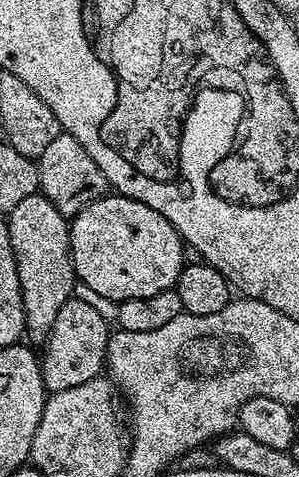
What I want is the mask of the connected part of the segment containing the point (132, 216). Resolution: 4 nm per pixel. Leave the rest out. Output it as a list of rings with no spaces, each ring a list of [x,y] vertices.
[[[108,195],[89,203],[85,211],[70,218],[71,262],[75,268],[77,281],[85,284],[97,294],[116,302],[129,299],[145,299],[145,295],[157,295],[157,291],[172,288],[179,272],[183,270],[184,240],[179,232],[153,207],[134,201],[128,197]]]

